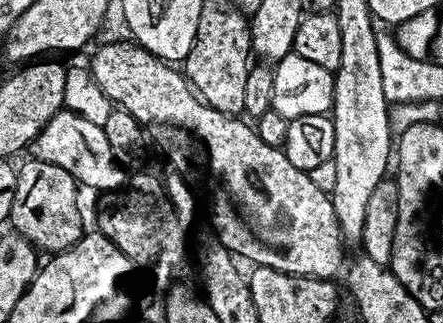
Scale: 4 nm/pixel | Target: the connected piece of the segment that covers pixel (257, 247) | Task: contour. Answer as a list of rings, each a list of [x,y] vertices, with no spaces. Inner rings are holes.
[[[115,40],[112,44],[101,45],[89,62],[91,76],[112,105],[137,118],[139,125],[153,141],[154,147],[156,144],[171,159],[170,167],[176,168],[185,177],[196,181],[199,179],[201,183],[207,184],[207,192],[211,195],[209,220],[213,230],[219,235],[219,241],[236,257],[244,256],[245,259],[252,260],[252,265],[261,268],[329,281],[334,281],[335,276],[341,275],[347,268],[349,248],[339,229],[337,214],[333,214],[330,195],[322,192],[309,172],[297,170],[297,166],[289,162],[282,148],[274,148],[261,142],[254,127],[246,119],[226,116],[221,110],[213,110],[213,106],[201,100],[178,67],[159,59],[137,42],[127,40]],[[251,232],[262,232],[267,244],[279,244],[279,248],[264,248],[264,243],[259,244],[259,240],[255,240]]]

